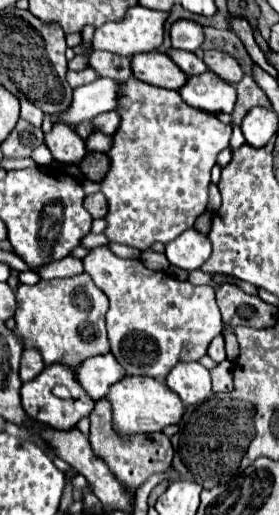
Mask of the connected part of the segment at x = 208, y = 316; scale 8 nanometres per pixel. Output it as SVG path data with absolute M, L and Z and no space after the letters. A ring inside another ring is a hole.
M106 246L94 248L84 260L84 268L94 280L94 284L108 296L110 308L106 314L106 328L112 354L126 368L128 376L152 376L156 380L166 380L168 372L178 362L200 360L206 354L208 344L222 332L220 310L214 300L214 288L194 286L190 282L180 282L166 272L156 272L146 268L140 260L124 260L114 256Z

